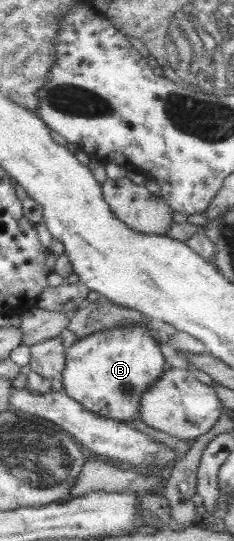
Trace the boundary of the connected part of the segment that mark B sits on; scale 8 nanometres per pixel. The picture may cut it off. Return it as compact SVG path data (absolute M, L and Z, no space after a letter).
M143 325L120 327L79 338L68 349L67 368L63 374L65 391L75 400L82 402L83 406L89 410L107 418L131 424L132 420L142 416L142 400L145 393L166 373L169 367L167 355L167 349L159 344L159 339L155 339L155 335L149 331L149 327L143 327Z

